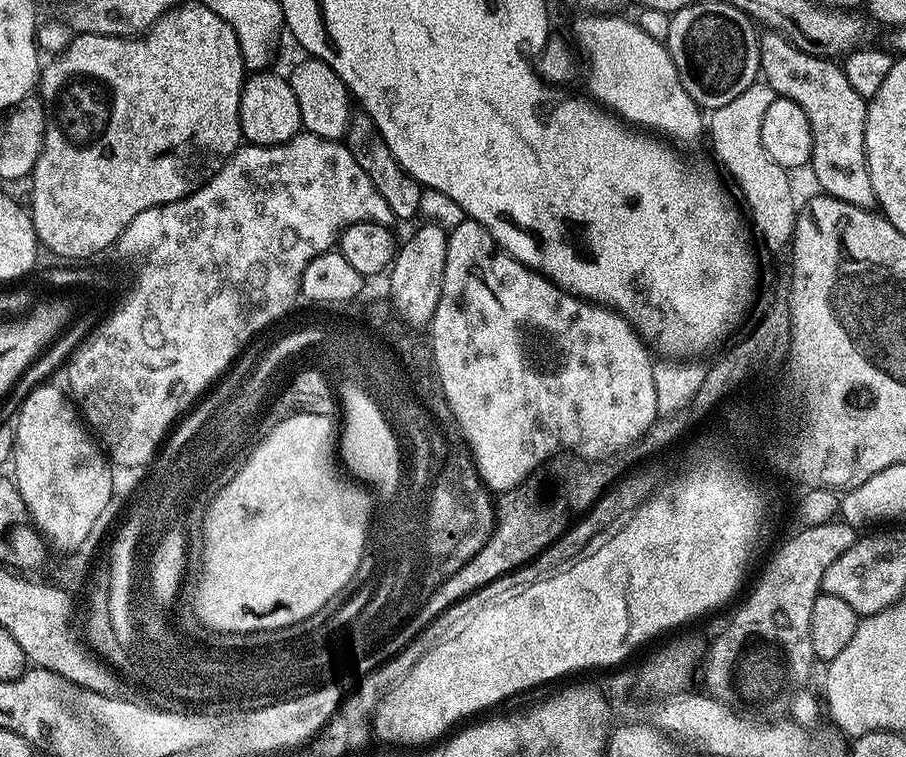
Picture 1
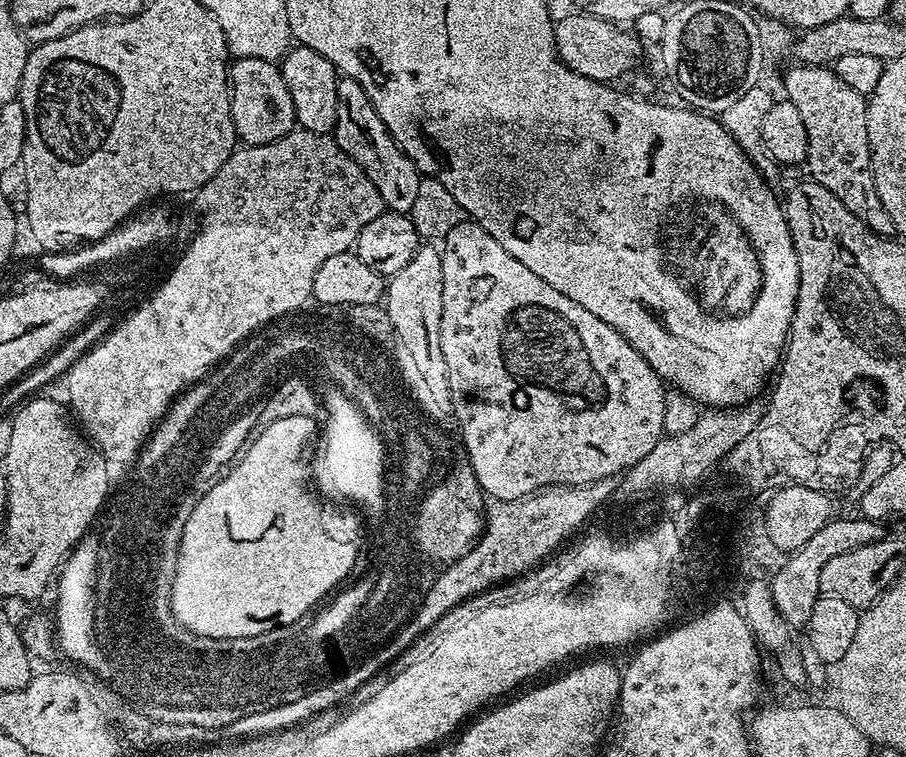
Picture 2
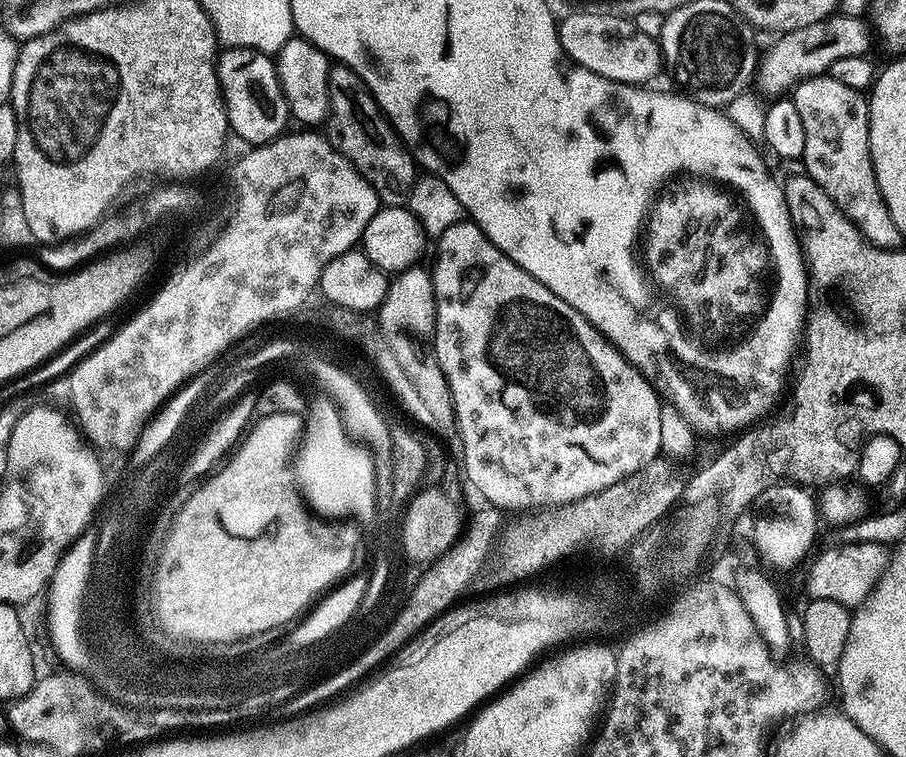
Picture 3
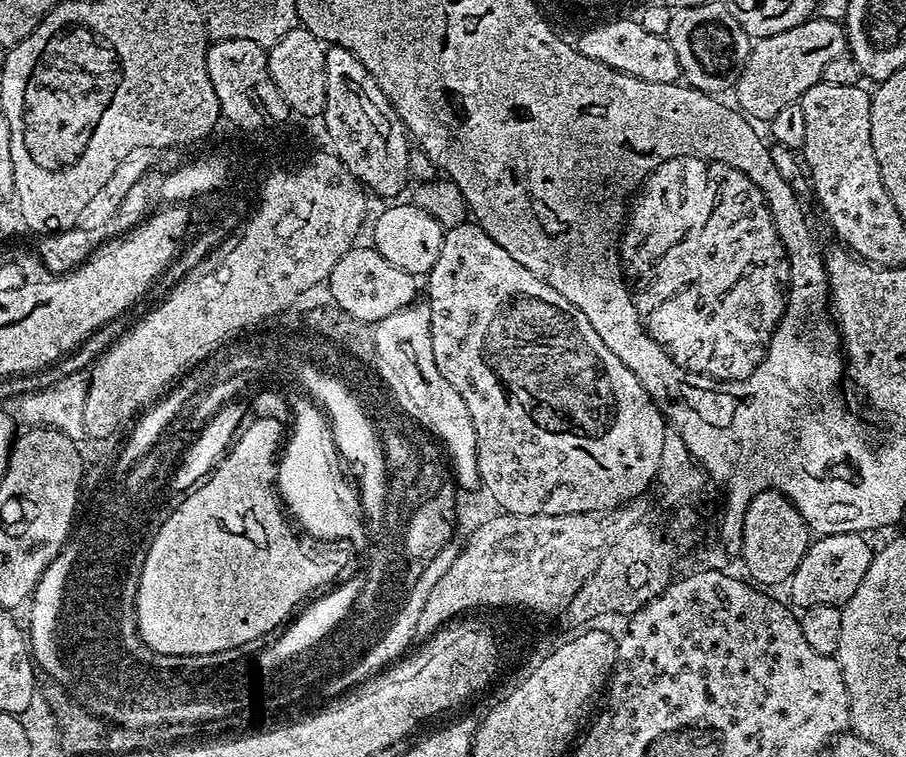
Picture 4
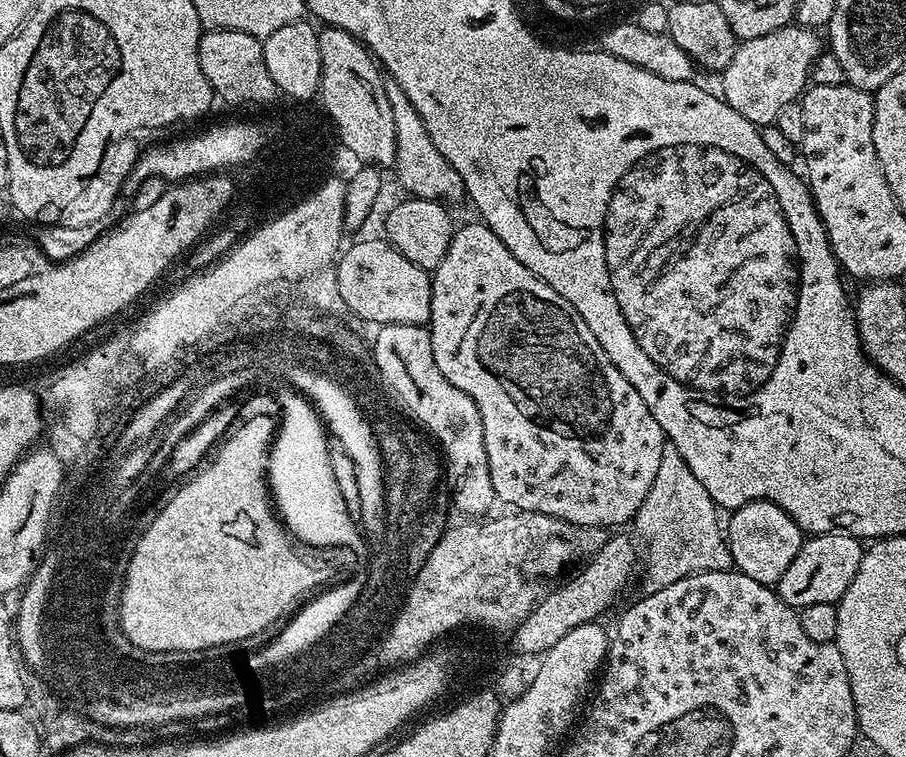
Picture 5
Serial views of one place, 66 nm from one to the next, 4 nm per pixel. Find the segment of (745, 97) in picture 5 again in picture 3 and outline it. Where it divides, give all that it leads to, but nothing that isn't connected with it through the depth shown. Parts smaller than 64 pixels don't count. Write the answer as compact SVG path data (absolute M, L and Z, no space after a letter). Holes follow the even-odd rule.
M833 14L825 20L810 22L810 26L802 26L798 30L777 35L768 53L761 55L758 60L758 67L754 77L755 87L760 87L768 98L780 98L791 93L792 89L802 81L812 76L822 76L827 73L838 58L854 58L863 56L869 50L869 31L860 16L846 16Z

